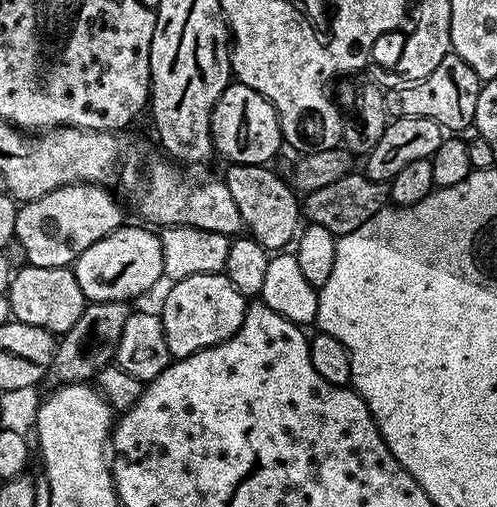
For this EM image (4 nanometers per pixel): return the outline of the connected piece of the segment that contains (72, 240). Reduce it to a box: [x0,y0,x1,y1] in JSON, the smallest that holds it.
[16,184,123,268]

